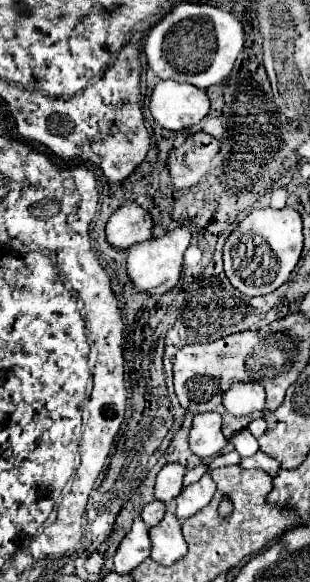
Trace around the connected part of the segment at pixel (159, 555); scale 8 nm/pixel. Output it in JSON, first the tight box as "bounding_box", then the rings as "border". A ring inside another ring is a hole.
{"bounding_box":[150,512,186,566],"border":[[[166,512],[164,518],[150,528],[150,540],[152,540],[150,558],[156,560],[158,564],[170,566],[186,554],[186,542],[182,538],[180,522],[170,512]]]}

